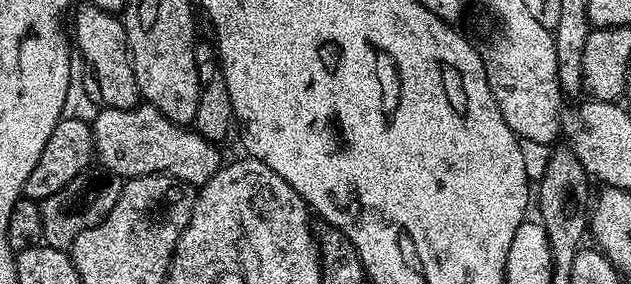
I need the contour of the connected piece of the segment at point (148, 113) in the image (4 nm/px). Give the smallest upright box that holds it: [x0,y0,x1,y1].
[90,103,222,187]

